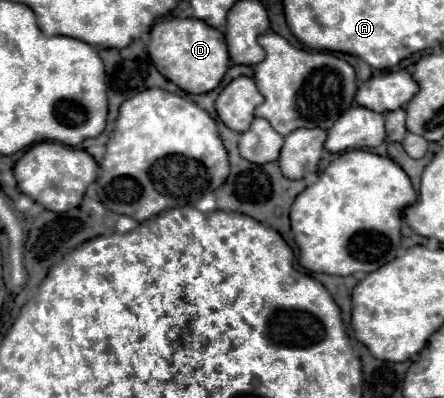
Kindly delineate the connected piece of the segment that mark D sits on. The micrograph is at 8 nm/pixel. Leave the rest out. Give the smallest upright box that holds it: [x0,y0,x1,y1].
[148,18,230,94]

